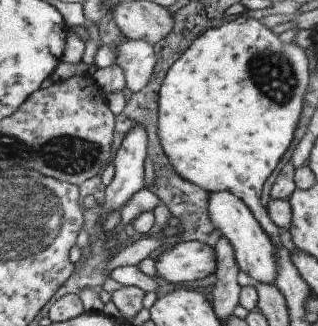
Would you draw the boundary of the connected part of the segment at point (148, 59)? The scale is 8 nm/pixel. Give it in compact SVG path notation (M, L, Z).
M126 40L116 46L114 65L122 69L125 87L131 92L140 91L154 71L153 45L140 40Z

